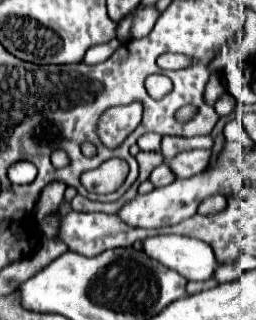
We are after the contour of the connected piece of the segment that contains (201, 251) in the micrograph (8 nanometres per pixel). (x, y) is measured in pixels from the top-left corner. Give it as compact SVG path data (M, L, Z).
M153 236L153 238L147 238L143 242L143 252L149 254L151 258L155 258L157 262L161 262L163 266L177 270L187 280L195 280L195 282L211 280L215 270L217 270L217 260L215 260L213 248L201 240L187 238L187 236Z

